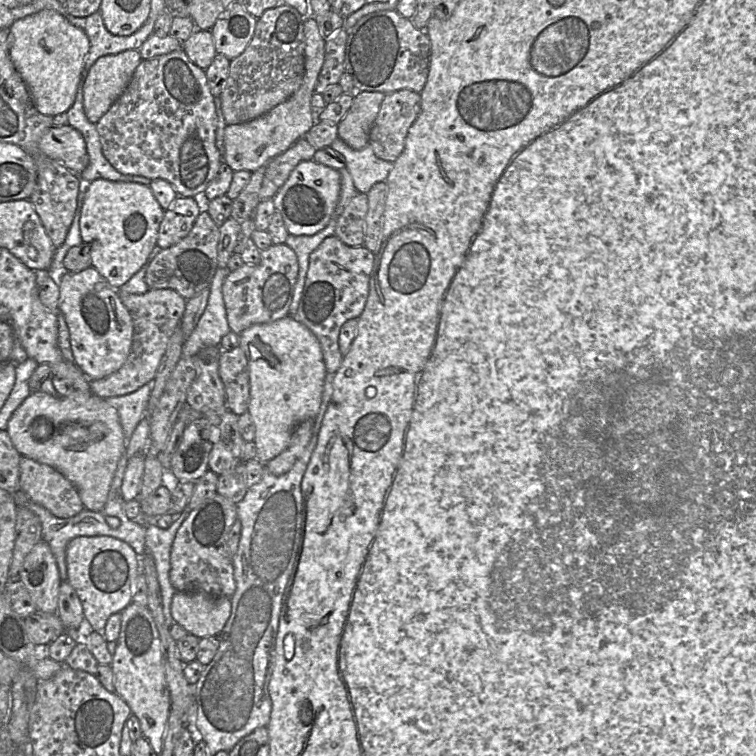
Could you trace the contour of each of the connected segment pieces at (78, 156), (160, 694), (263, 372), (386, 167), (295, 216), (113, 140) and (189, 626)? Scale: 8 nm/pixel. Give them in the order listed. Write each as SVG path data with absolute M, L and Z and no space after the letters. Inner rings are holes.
M70 125L52 126L39 140L40 150L80 175L89 162L83 135Z
M131 602L121 612L121 630L116 642L111 669L114 691L129 706L141 724L143 737L156 754L161 754L171 711L169 687L166 681L159 633L147 606Z
M290 315L245 329L239 335L239 347L248 361L250 398L247 412L255 427L256 459L266 464L288 447L298 424L315 419L319 412L326 376L322 349L316 336Z
M337 137L330 147L344 156L346 168L361 193L367 194L375 183L386 181L393 168L393 163L378 158L369 145L354 150Z
M314 160L300 162L272 198L291 235L314 235L324 229L339 200L341 174L338 170Z
M184 50L142 60L121 96L96 123L102 152L120 173L168 181L178 196L194 197L206 188L221 165L216 146L217 115L205 70L193 64Z
M176 591L171 602L171 614L174 623L182 626L189 634L198 638L218 635L231 614L231 598L214 597L205 592Z

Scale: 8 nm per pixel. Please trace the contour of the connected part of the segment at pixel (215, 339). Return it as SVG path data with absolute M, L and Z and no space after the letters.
M217 268L204 313L200 317L194 331L184 341L181 357L192 357L201 349L219 346L222 338L230 332L222 295L222 286L229 271Z

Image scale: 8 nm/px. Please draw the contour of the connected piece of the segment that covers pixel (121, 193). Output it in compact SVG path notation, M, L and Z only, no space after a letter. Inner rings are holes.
M101 178L89 183L79 222L80 234L89 245L92 266L111 286L120 288L145 264L156 246L164 212L149 186Z

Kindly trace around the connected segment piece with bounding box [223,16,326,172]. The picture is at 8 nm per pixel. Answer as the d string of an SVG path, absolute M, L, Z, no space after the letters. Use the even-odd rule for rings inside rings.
M304 17L305 75L299 89L286 101L269 112L245 123L227 125L224 133L225 162L234 172L255 171L272 158L288 150L298 139L303 138L316 121L311 99L325 57L325 38L322 36L316 18Z

